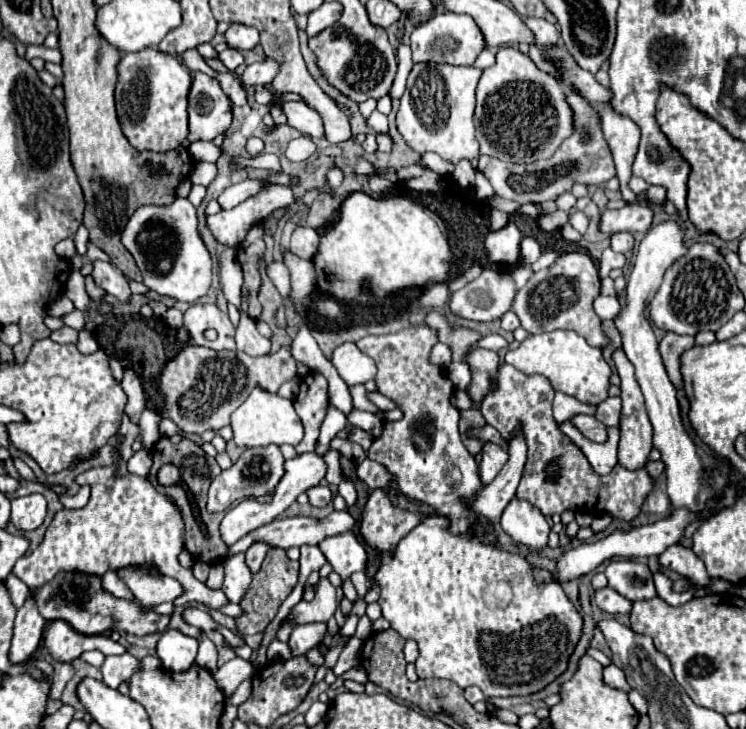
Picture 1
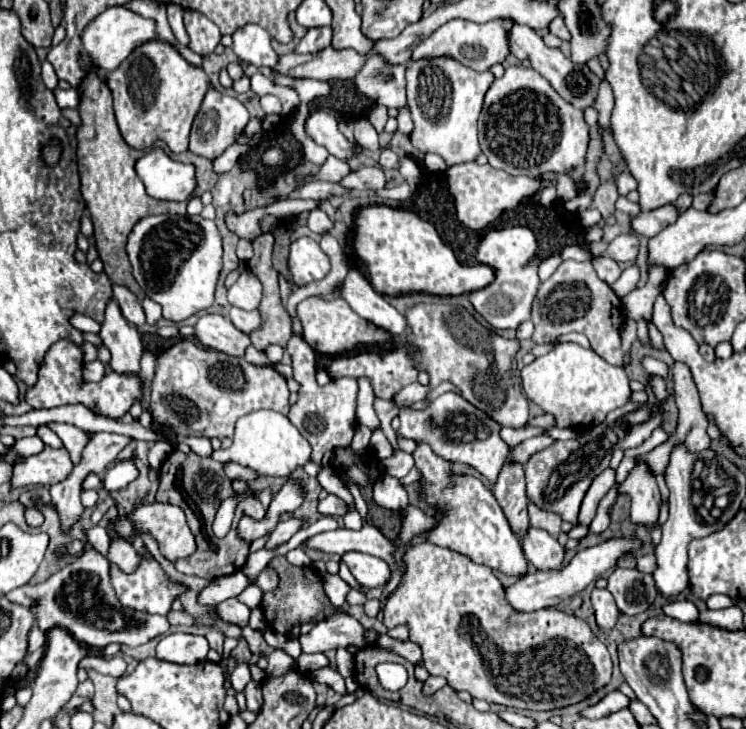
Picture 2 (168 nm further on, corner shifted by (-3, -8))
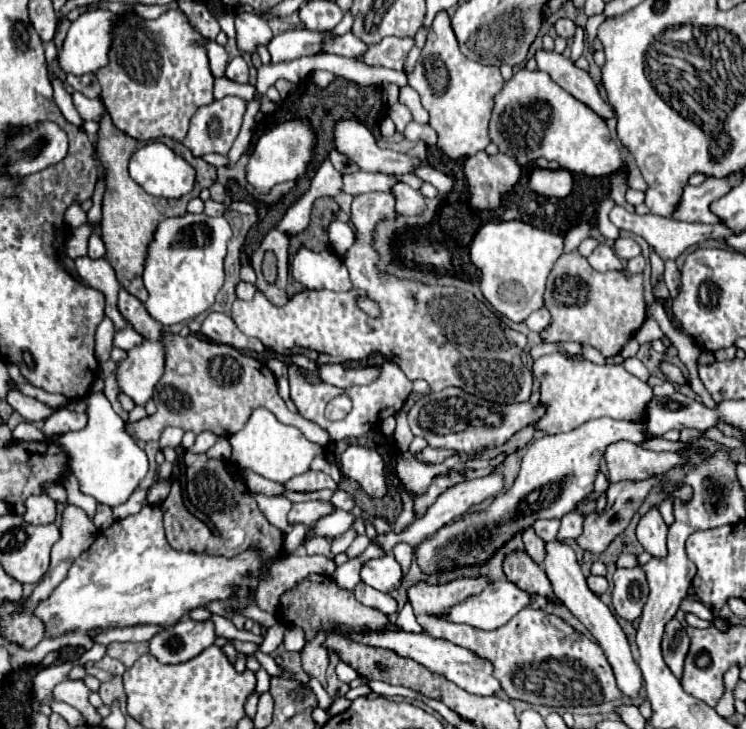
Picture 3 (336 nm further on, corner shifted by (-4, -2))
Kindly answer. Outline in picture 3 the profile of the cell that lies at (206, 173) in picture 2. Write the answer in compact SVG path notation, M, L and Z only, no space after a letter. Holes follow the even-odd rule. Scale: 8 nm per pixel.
M105 111L101 121L99 121L99 133L97 133L97 143L95 143L95 157L101 163L101 171L105 173L105 193L103 193L103 219L101 219L101 239L107 247L107 255L105 259L111 263L111 267L117 273L117 281L129 291L133 293L137 299L141 299L143 303L147 301L147 291L143 287L143 253L147 251L147 241L151 241L151 233L155 231L155 225L159 225L159 221L163 221L163 217L177 217L187 213L187 203L191 197L197 197L201 189L211 187L217 181L217 167L209 165L203 159L195 159L191 155L191 151L187 147L183 147L181 143L177 143L177 155L181 155L183 159L191 161L193 167L197 169L197 173L205 171L207 181L199 179L195 183L195 189L187 195L187 197L179 197L179 199L157 199L153 195L147 195L147 191L137 185L127 171L129 165L129 157L141 149L145 143L131 139L129 135L125 135L123 131L119 131L109 113Z

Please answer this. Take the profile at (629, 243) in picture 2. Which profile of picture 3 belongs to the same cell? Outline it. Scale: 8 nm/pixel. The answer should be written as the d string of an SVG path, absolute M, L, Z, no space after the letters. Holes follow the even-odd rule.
M619 237L615 241L615 253L621 257L621 259L633 259L637 255L641 255L641 247L639 243L633 239L633 237Z

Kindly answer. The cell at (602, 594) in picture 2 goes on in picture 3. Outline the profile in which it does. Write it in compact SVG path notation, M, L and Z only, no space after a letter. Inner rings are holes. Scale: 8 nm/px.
M591 575L591 577L587 579L587 585L589 585L589 589L591 589L595 595L603 595L603 593L609 589L609 581L607 581L605 577L595 577L595 575Z

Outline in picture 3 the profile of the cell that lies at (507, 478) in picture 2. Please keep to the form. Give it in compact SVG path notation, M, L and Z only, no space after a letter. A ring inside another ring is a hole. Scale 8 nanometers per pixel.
M533 527L529 529L523 529L523 543L525 543L525 551L529 553L529 557L535 561L535 563L541 563L543 561L543 539L535 535Z

